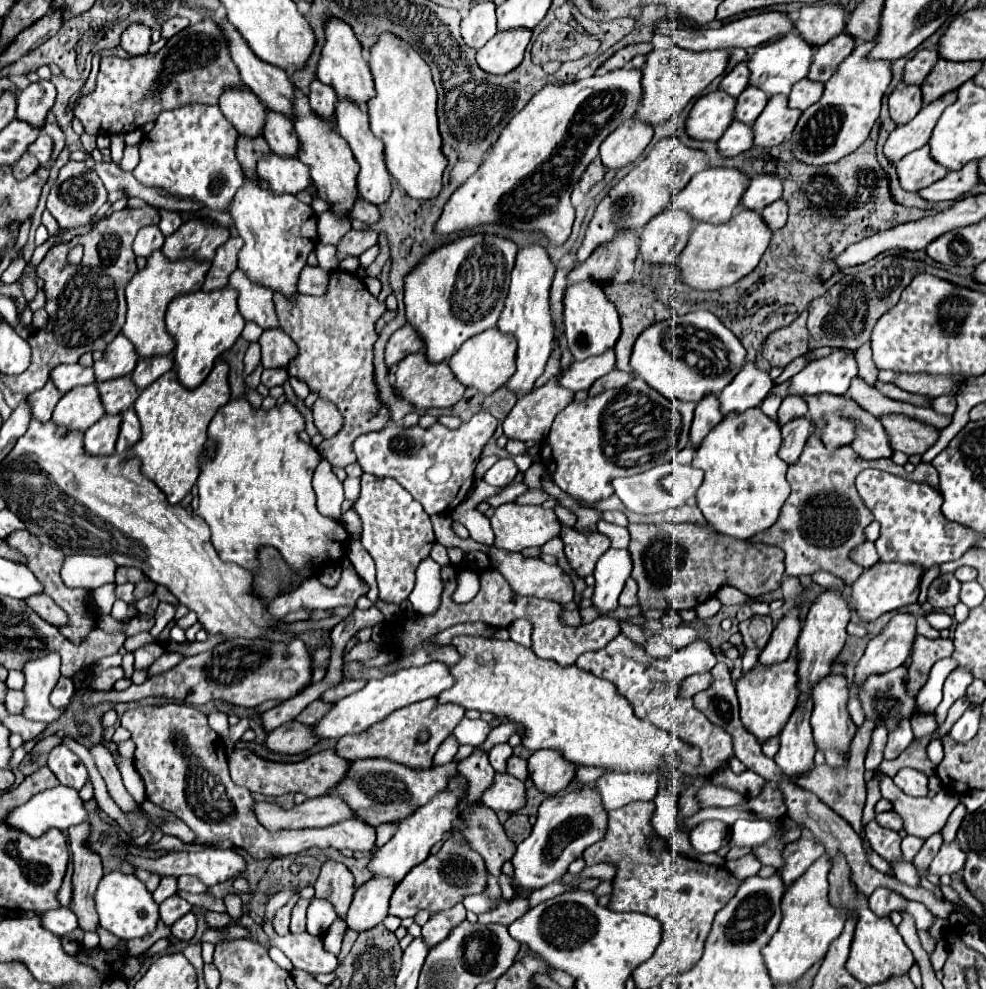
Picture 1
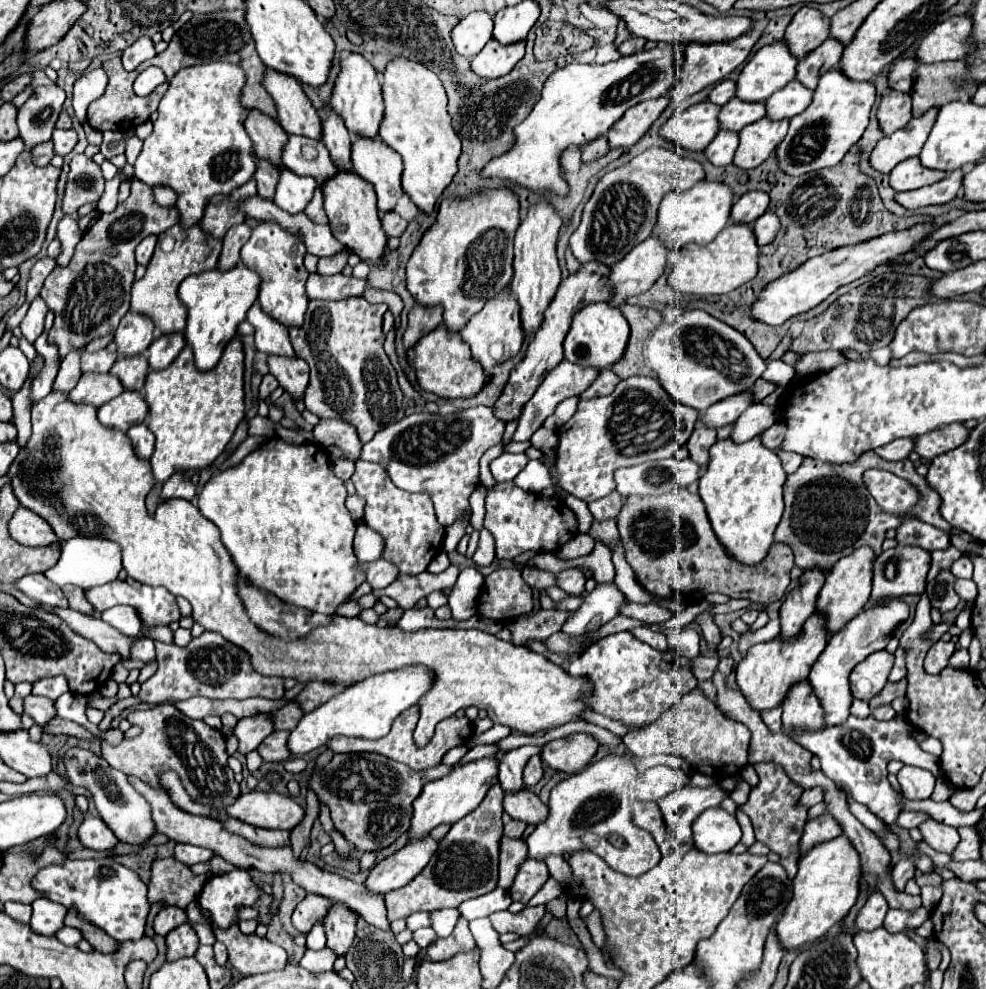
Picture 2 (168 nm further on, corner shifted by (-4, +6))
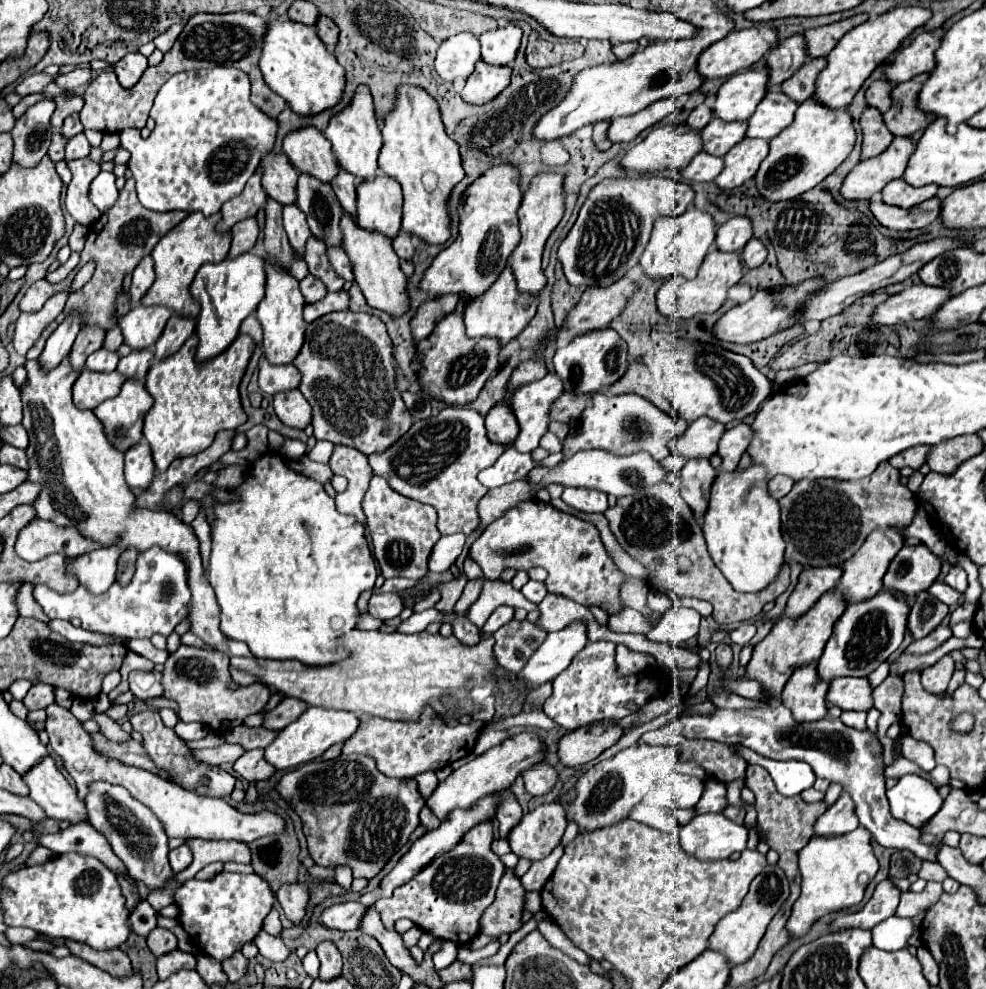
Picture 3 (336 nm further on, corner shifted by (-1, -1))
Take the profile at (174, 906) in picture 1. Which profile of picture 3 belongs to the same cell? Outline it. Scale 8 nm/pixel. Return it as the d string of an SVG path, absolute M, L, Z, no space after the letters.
M154 928L154 930L148 934L146 940L148 940L150 952L152 952L156 958L160 958L160 956L176 950L176 936L170 934L170 932L164 930L164 928Z

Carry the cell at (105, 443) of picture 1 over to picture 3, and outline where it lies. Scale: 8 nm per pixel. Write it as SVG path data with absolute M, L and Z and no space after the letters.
M126 380L118 396L94 408L96 418L104 426L106 438L120 452L126 452L142 440L142 422L152 408L154 398L148 394L142 380Z

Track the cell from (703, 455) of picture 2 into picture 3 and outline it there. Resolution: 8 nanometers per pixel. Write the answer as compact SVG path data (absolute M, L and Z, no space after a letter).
M688 460L680 472L680 496L698 520L708 508L708 490L714 482L714 476L716 470L710 466L710 460Z

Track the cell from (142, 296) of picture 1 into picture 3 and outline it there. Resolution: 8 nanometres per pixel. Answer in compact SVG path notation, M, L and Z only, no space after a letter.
M190 212L180 226L172 228L154 248L152 260L154 260L154 270L156 270L156 280L148 294L142 298L144 306L158 304L166 306L176 314L186 314L186 316L198 316L200 304L192 298L190 294L190 284L198 272L198 268L206 262L220 262L228 256L232 234L230 232L218 232L216 224L220 220L220 212L206 218L202 212Z

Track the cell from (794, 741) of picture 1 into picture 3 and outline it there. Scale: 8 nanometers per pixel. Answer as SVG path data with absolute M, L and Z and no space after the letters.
M816 662L804 664L794 670L782 690L782 704L792 710L798 722L812 722L826 716L826 692L828 682L818 678Z

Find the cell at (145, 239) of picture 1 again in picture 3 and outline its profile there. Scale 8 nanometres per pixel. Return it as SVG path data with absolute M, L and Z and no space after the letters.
M146 256L144 262L138 264L138 268L132 272L132 286L130 286L130 298L134 304L140 302L140 298L146 294L148 286L152 286L154 282L154 264L152 258Z

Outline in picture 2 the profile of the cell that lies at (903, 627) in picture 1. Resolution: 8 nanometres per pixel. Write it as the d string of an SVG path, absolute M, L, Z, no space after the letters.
M883 649L883 651L871 653L859 665L855 665L849 677L853 697L863 701L869 701L871 697L875 697L887 683L893 661L895 661L895 653L889 653L887 649Z

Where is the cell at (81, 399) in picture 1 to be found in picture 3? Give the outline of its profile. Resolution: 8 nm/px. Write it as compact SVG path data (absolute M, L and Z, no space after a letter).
M82 370L80 378L74 382L74 404L78 408L96 408L100 402L114 398L122 384L124 376L120 376L116 370L114 372L90 372Z

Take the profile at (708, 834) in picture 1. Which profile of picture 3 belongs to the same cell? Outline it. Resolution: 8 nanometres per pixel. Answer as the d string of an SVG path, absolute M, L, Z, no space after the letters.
M702 814L694 816L686 826L680 826L680 844L682 848L702 860L722 860L730 858L734 852L742 852L746 848L748 830L732 820L728 820L722 814Z

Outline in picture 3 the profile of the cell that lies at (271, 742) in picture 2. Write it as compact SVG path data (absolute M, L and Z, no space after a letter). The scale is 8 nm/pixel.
M250 750L250 752L244 752L234 762L234 772L244 780L252 782L252 780L268 780L276 772L276 768L272 768L264 760L264 750Z

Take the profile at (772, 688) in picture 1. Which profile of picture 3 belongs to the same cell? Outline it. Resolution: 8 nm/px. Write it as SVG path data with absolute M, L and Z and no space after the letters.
M832 588L824 596L820 596L820 600L806 614L802 614L800 620L790 620L786 616L776 620L770 634L754 646L752 660L746 666L746 676L758 680L770 696L778 696L786 680L798 666L820 660L824 644L832 634L832 626L842 616L844 610L846 610L846 598L836 588Z

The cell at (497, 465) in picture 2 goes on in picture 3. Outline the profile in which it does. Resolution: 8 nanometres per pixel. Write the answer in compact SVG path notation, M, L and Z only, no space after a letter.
M508 446L492 466L478 474L478 480L486 488L498 488L516 480L524 480L534 466L536 464L530 454L522 454L514 446Z

